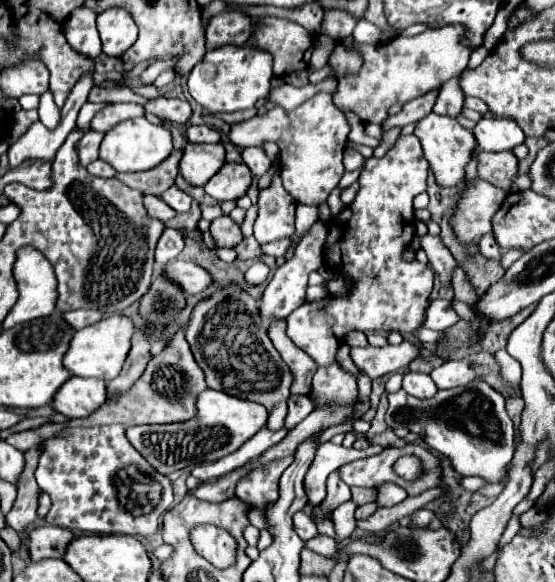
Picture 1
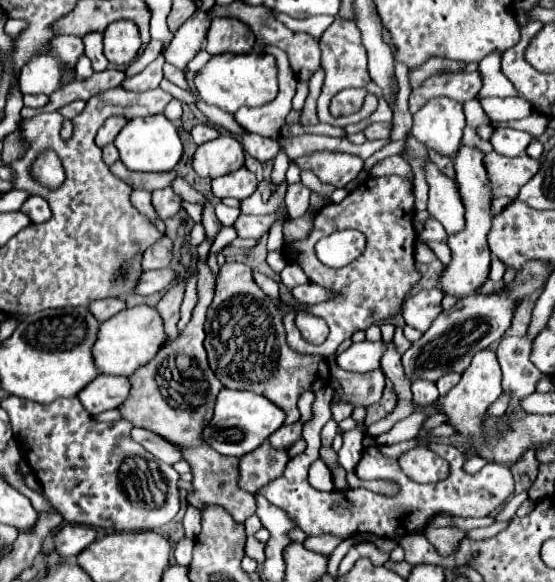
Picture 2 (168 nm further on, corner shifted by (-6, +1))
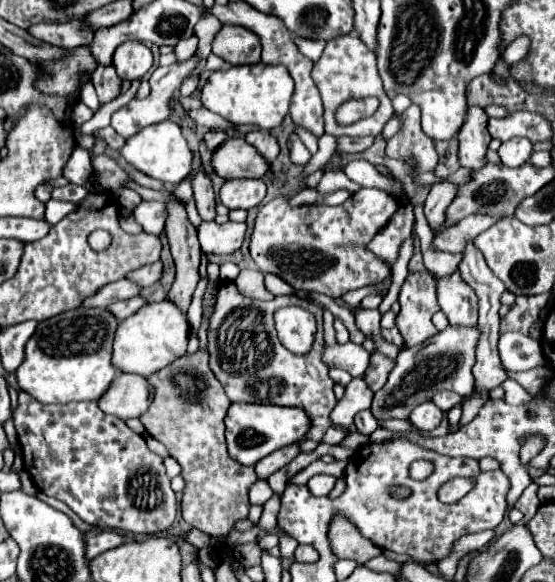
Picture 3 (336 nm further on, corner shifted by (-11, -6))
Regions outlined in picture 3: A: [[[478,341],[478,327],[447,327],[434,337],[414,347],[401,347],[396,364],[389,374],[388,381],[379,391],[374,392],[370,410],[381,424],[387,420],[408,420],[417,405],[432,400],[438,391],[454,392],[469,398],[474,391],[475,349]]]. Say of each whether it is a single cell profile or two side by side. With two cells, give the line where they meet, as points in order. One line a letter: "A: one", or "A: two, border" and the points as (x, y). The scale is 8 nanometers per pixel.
A: one

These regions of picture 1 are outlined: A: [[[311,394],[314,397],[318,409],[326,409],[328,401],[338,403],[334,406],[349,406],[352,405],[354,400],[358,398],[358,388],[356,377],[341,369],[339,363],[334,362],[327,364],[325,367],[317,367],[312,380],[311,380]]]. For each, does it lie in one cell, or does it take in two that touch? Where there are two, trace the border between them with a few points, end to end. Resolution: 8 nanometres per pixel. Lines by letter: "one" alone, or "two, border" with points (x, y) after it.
A: one

